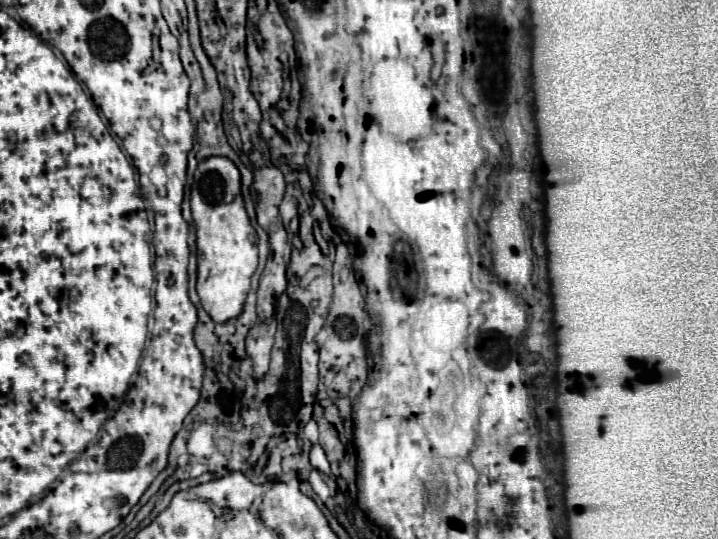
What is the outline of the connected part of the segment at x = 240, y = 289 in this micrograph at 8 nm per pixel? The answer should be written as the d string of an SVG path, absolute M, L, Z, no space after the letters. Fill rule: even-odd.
M210 156L198 164L190 192L190 206L198 246L196 290L202 308L212 316L212 320L226 322L242 312L246 294L250 290L250 278L258 266L256 230L252 228L244 208L240 172L230 158Z

